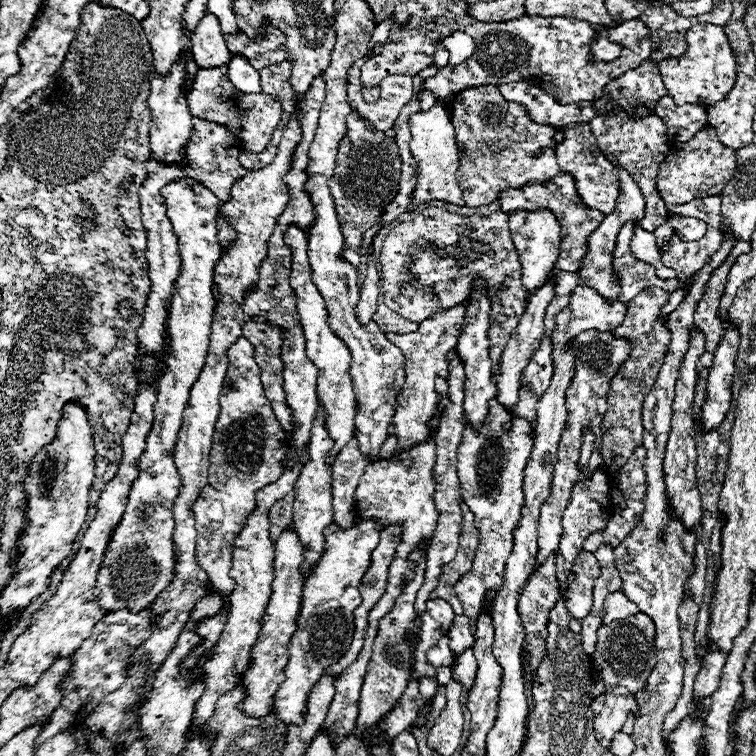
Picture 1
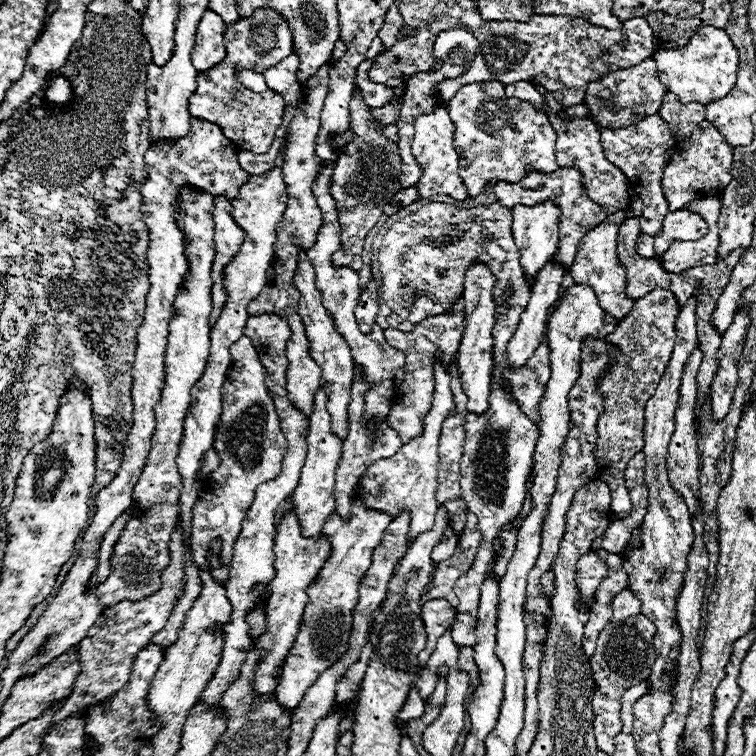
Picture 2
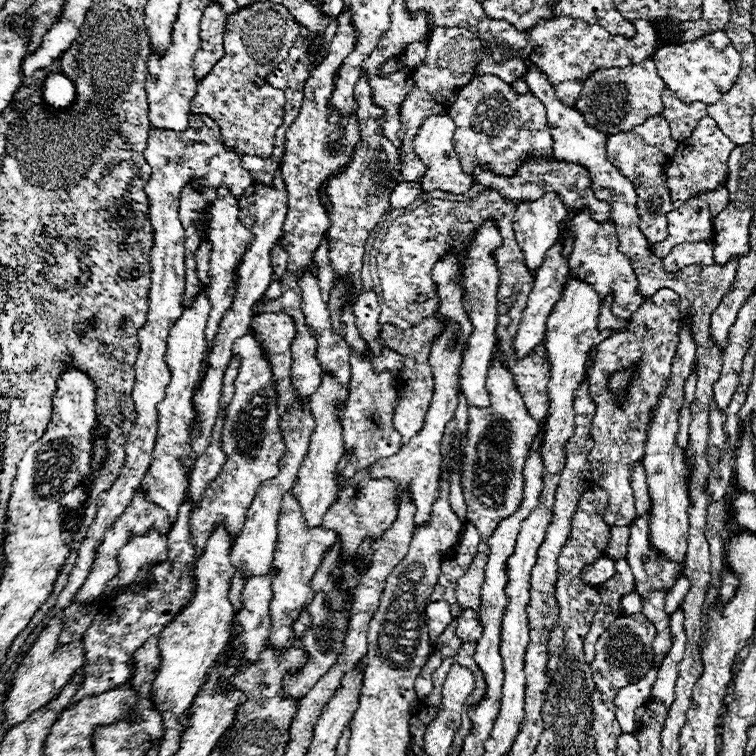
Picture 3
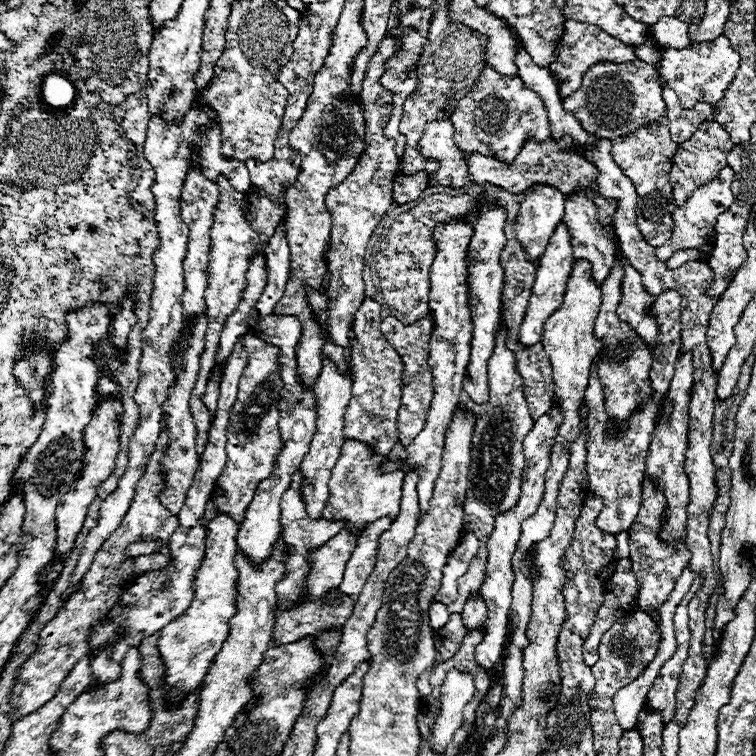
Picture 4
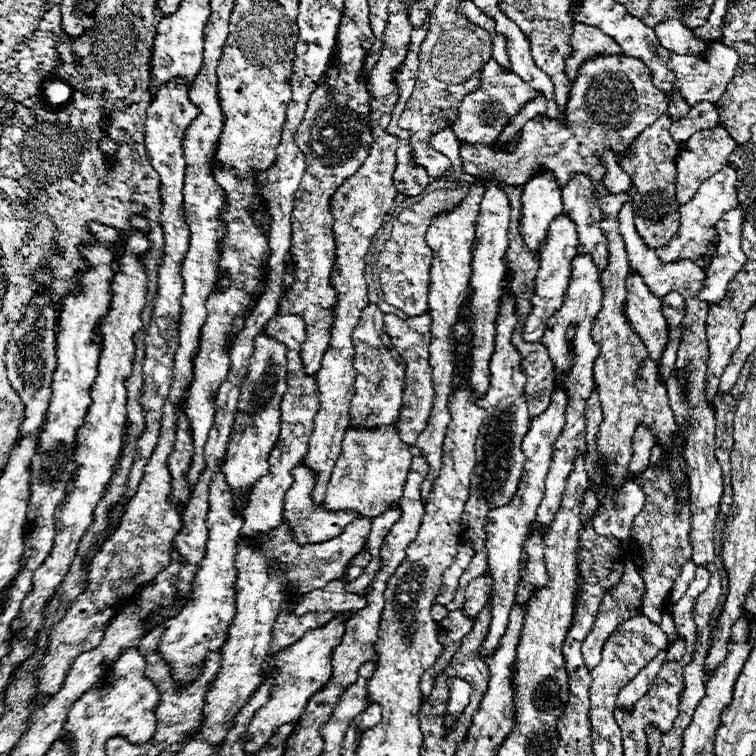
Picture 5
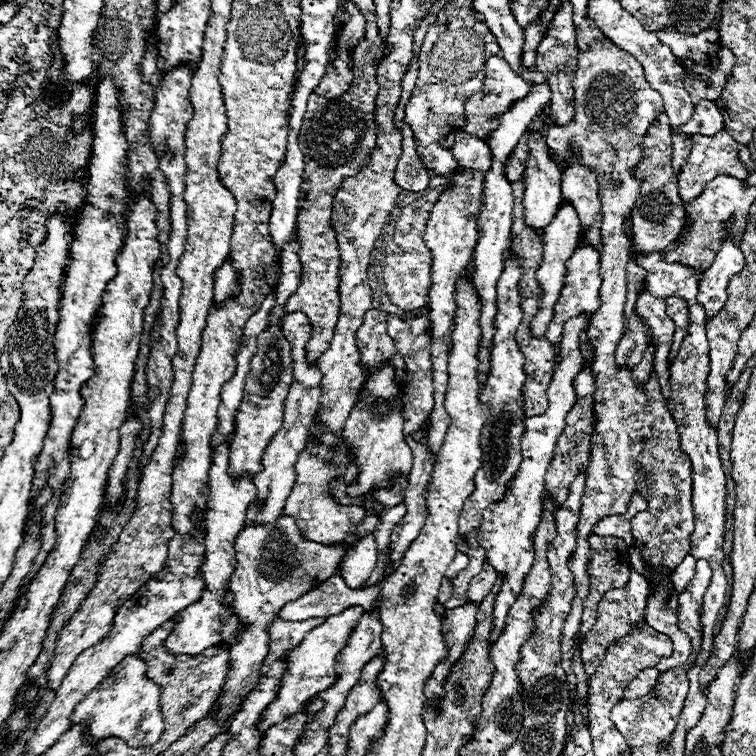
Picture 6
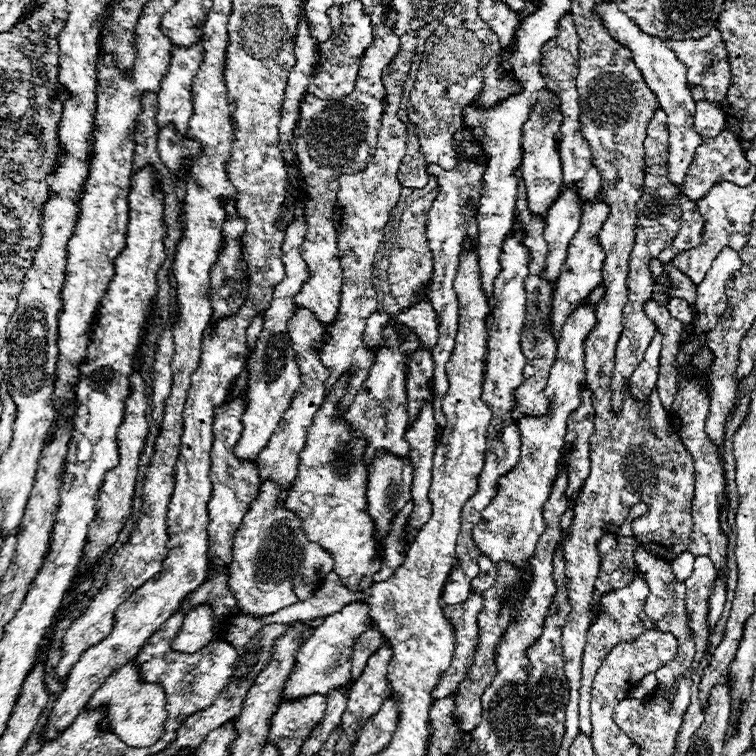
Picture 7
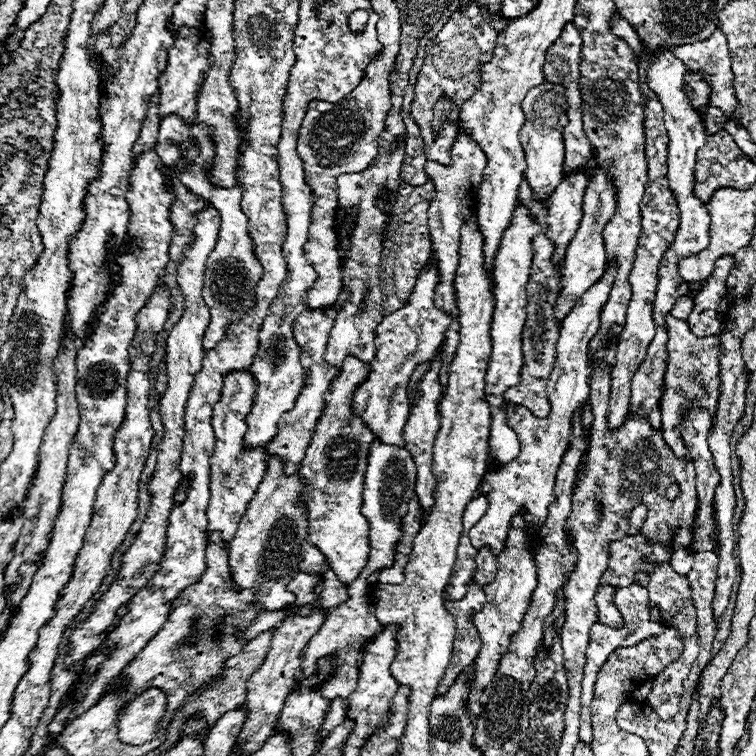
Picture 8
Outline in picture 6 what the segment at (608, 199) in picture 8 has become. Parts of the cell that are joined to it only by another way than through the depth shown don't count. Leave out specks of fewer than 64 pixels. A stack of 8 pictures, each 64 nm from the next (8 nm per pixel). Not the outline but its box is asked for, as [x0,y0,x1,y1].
[544,242,602,350]

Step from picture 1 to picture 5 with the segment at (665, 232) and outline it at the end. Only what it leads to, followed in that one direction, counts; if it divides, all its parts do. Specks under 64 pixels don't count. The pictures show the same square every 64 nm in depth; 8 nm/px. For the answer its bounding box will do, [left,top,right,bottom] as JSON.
[656,168,738,268]

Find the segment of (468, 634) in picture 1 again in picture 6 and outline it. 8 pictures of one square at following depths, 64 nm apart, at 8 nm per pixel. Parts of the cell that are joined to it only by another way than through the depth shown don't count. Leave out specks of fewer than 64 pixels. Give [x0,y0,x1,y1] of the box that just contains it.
[468,562,496,606]

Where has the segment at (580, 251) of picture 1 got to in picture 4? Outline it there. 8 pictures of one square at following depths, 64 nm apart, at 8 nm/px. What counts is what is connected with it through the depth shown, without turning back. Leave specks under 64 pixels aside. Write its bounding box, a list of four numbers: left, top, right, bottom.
[468,140,618,226]

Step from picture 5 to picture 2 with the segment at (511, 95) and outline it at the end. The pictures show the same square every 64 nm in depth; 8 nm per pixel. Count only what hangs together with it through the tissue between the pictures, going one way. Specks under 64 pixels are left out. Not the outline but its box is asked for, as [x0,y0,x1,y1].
[448,82,558,198]

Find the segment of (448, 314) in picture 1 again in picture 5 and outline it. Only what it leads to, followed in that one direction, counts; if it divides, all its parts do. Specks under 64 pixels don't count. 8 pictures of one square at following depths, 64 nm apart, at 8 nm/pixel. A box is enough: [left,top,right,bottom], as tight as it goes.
[384,314,434,446]

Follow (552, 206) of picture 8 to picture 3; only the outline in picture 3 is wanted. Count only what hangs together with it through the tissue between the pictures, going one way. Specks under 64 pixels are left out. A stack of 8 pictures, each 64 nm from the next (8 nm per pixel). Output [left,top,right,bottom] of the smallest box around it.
[512,244,570,358]

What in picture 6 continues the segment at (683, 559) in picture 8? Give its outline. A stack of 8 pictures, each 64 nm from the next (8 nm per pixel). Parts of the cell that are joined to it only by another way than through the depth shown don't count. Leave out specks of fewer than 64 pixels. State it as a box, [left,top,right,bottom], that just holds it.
[672,554,696,592]

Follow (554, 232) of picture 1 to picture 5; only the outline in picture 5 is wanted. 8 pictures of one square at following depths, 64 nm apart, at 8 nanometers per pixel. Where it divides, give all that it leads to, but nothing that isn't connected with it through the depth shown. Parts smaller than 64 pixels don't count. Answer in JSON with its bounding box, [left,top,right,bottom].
[520,172,562,252]

